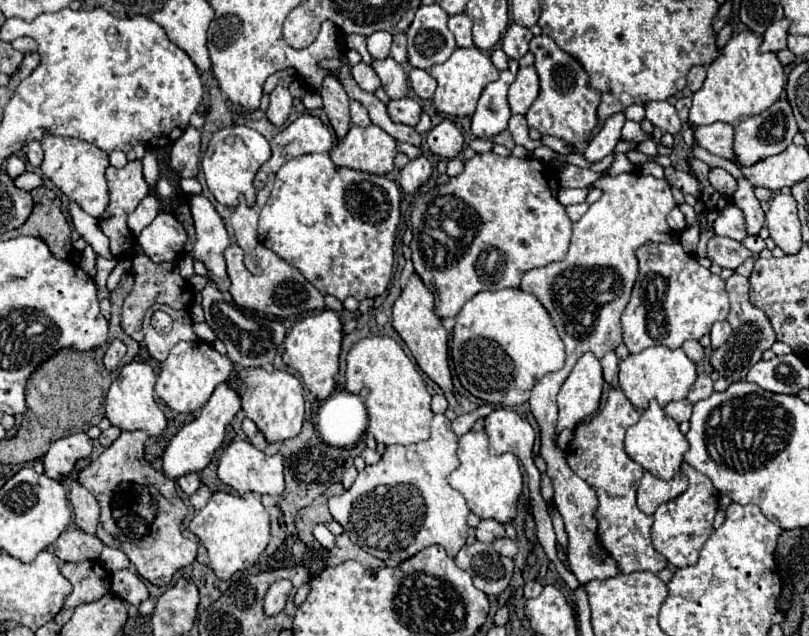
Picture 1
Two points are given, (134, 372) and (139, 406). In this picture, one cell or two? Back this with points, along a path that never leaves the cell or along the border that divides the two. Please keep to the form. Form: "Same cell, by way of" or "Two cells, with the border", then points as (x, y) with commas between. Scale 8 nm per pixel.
Same cell, by way of (138, 406)

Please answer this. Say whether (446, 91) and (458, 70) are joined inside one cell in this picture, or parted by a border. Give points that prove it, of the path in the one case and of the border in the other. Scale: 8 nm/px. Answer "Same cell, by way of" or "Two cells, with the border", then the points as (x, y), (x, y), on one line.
Same cell, by way of (454, 81)

